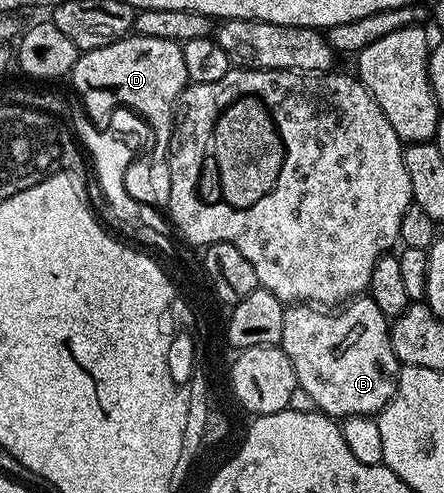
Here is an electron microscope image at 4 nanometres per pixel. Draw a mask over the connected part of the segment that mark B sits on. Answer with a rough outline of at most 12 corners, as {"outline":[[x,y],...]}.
{"outline":[[369,295],[285,308],[279,345],[328,417],[378,415],[401,366]]}

